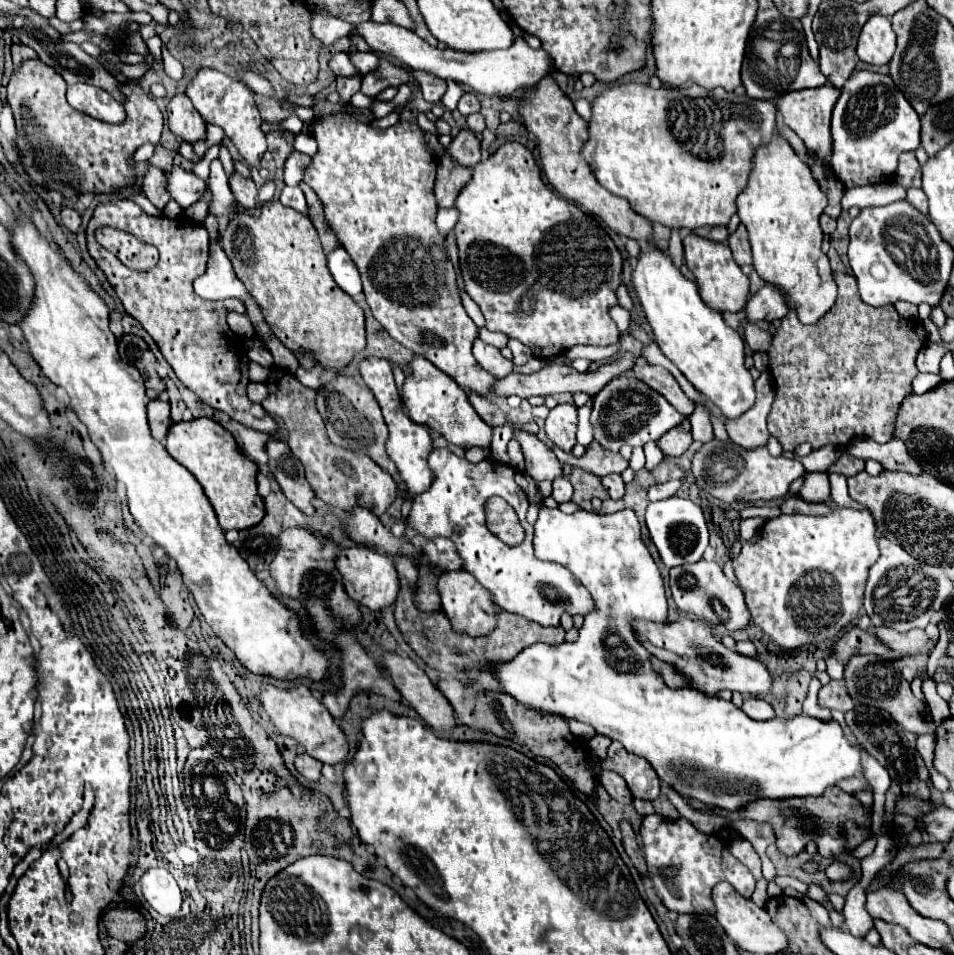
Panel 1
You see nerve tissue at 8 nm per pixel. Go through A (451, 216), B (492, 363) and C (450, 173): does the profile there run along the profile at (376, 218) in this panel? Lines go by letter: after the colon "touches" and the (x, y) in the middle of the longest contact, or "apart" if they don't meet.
A: touches (436, 226)
B: touches (477, 360)
C: touches (434, 185)

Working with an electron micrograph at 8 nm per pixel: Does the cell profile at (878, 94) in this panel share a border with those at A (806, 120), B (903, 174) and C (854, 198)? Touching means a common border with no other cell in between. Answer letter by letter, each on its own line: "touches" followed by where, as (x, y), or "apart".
A: touches (830, 126)
B: touches (898, 161)
C: touches (869, 184)

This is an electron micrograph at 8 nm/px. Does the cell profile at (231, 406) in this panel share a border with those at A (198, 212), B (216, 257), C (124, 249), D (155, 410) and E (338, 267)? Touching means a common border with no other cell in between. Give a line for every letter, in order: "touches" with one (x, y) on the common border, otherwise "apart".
A: touches (192, 220)
B: touches (205, 271)
C: touches (117, 256)
D: apart
E: apart

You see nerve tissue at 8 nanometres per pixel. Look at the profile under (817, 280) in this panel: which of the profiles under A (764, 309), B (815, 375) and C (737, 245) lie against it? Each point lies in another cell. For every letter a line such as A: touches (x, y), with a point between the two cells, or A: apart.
A: touches (781, 291)
B: touches (824, 313)
C: touches (749, 241)

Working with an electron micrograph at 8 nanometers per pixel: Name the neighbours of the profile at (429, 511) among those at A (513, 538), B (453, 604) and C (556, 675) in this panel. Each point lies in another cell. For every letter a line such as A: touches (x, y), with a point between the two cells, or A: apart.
A: touches (515, 513)
B: touches (482, 586)
C: touches (565, 567)

